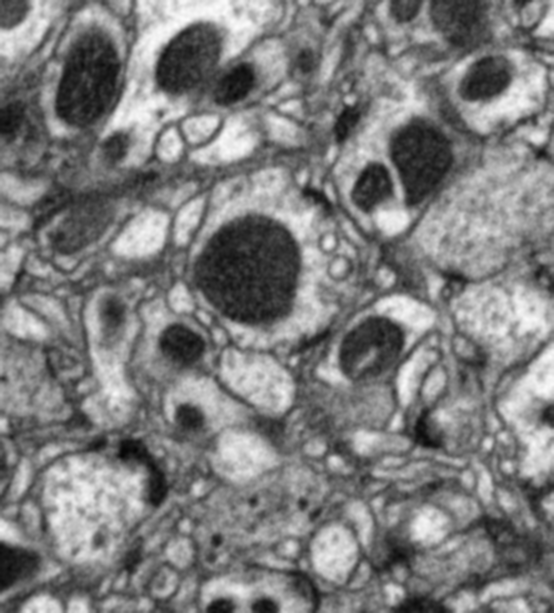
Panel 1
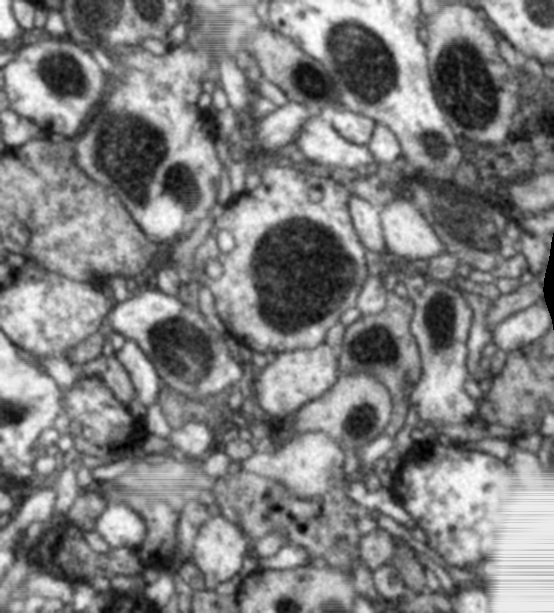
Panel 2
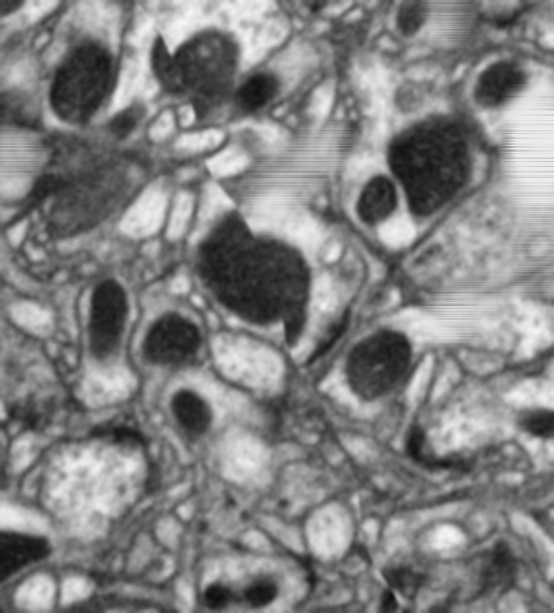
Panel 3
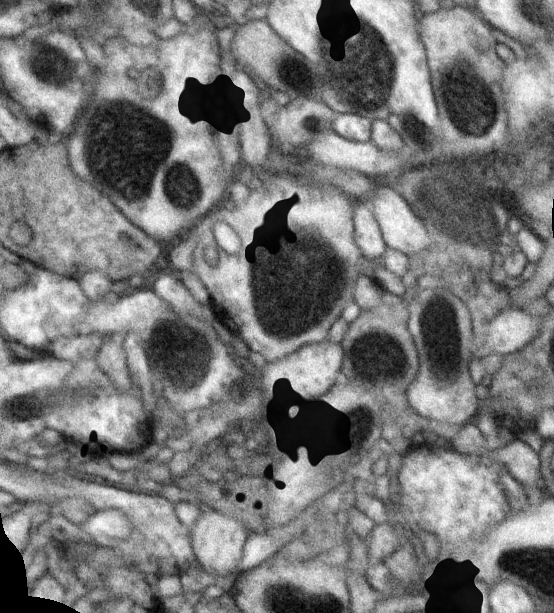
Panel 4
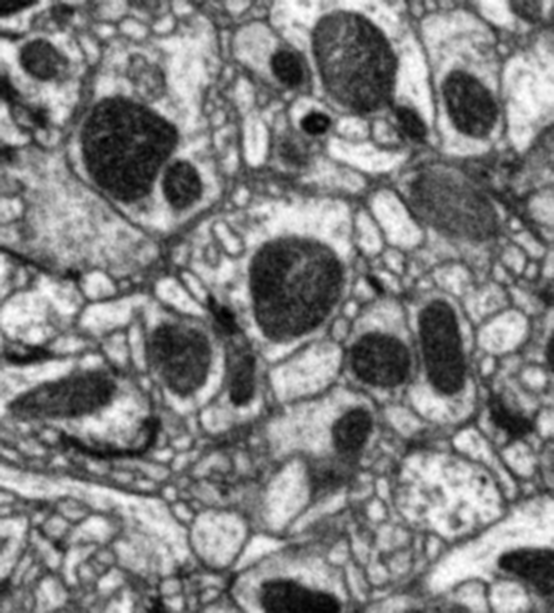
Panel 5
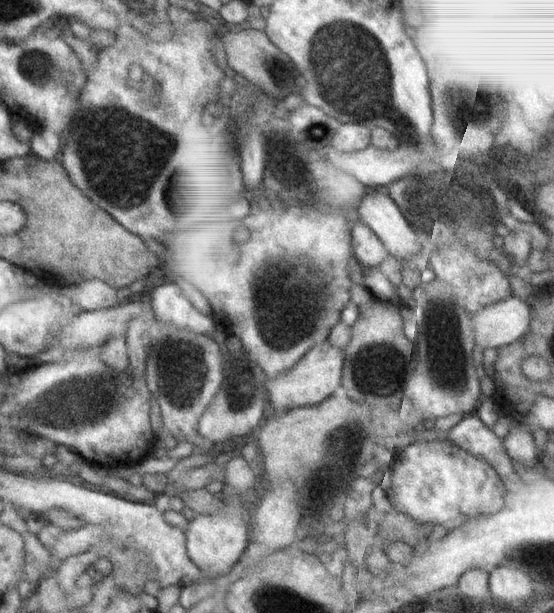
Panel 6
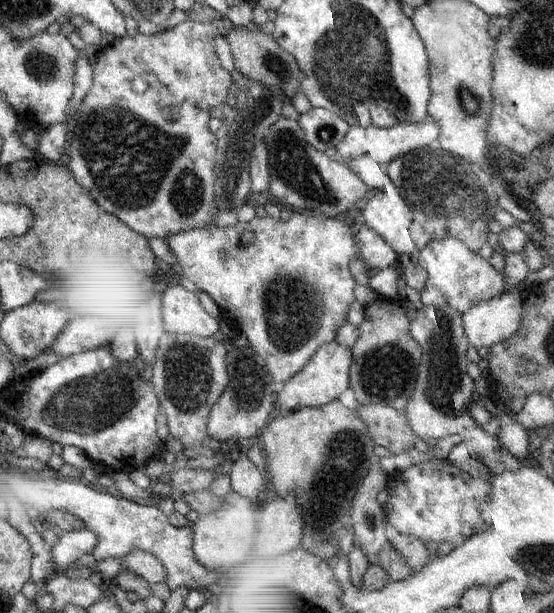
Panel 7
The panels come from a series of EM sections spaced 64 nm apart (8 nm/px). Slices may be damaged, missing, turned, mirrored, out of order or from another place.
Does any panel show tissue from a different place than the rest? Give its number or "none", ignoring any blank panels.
none

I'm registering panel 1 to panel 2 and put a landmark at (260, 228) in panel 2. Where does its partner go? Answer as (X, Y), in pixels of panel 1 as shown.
(293, 228)

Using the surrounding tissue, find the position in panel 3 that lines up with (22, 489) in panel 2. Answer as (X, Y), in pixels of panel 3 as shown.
(536, 502)

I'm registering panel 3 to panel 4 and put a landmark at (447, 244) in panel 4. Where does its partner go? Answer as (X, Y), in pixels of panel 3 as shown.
(101, 231)

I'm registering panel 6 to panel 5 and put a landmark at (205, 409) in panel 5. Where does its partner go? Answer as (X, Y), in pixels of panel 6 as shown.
(203, 418)

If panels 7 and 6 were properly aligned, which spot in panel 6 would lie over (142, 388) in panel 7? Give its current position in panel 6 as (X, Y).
(136, 386)

